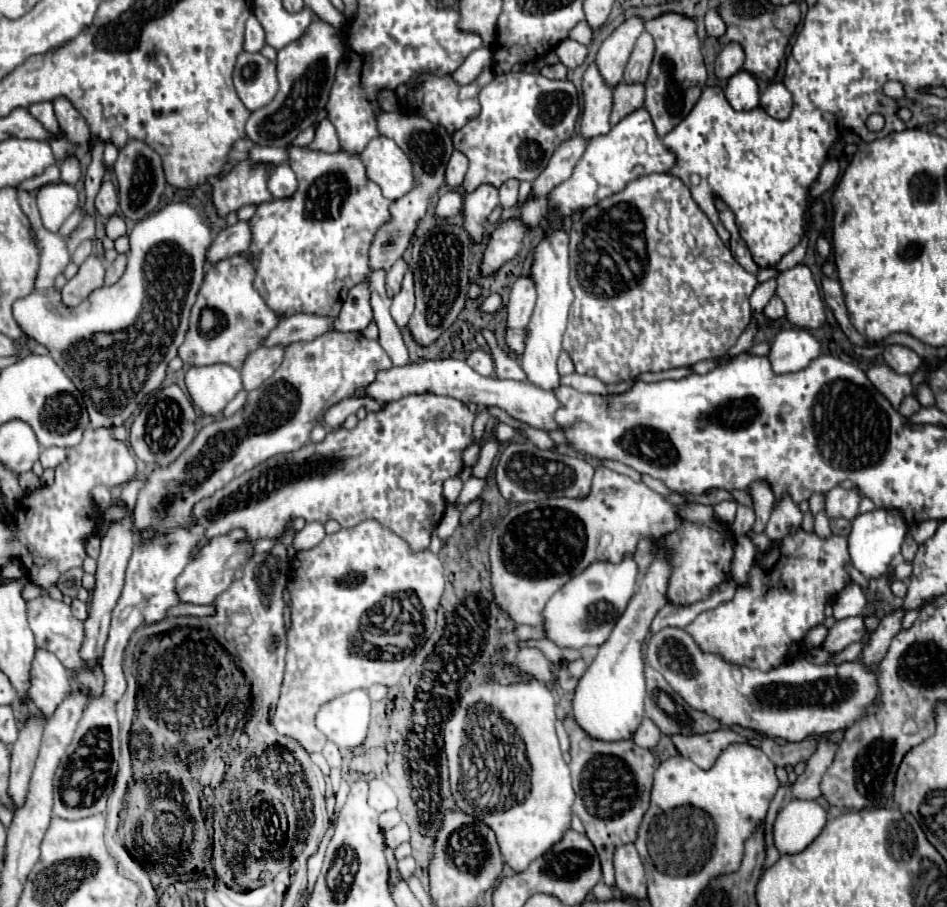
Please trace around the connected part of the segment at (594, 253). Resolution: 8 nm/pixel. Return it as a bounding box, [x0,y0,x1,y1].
[564,173,756,385]

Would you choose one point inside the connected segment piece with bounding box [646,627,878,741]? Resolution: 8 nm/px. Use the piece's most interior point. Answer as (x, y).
(793, 701)

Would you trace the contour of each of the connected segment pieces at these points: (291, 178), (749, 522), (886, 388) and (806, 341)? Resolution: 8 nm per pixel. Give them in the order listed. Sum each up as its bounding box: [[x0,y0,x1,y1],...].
[[268,165,296,199],[730,505,756,535],[866,365,914,407],[768,329,820,373]]

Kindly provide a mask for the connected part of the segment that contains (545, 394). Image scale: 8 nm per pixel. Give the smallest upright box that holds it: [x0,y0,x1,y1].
[358,359,562,431]

